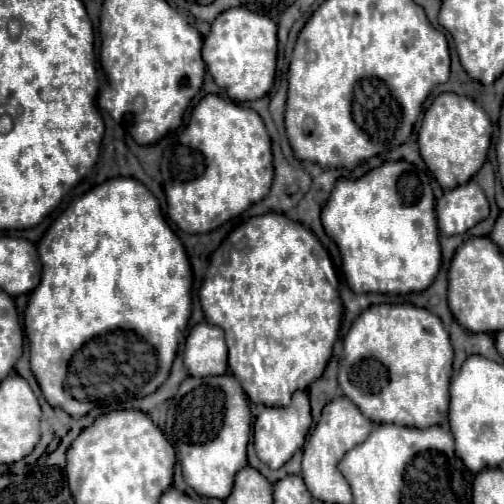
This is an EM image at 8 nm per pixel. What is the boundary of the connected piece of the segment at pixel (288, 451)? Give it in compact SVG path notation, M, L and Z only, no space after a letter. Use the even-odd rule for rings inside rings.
M297 391L293 395L293 403L289 407L265 407L261 415L257 415L255 425L253 425L253 439L255 439L255 451L257 457L269 465L271 469L283 467L297 449L303 447L305 435L311 427L311 407L309 407L309 397L305 391Z

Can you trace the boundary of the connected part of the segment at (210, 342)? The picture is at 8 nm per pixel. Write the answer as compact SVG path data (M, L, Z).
M205 321L195 325L185 341L183 363L189 369L189 375L223 375L227 371L227 345L223 329Z

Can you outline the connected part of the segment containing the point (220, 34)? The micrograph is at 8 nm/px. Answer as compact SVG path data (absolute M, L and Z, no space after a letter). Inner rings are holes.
M247 7L223 11L211 25L211 33L203 41L203 61L215 83L233 101L255 101L269 93L275 81L277 65L277 25Z

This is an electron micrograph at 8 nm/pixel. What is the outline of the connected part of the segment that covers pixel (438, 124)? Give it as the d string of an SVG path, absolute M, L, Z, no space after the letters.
M441 93L425 111L417 143L421 157L427 163L429 171L435 175L437 183L443 189L453 189L461 183L471 181L485 163L491 145L491 123L483 109L467 97L459 97L457 93Z

